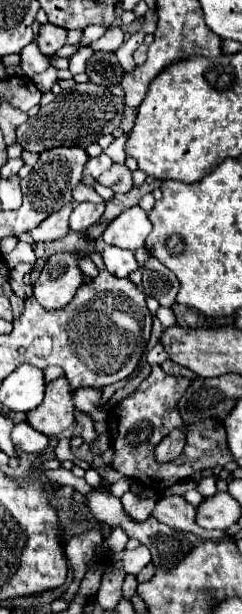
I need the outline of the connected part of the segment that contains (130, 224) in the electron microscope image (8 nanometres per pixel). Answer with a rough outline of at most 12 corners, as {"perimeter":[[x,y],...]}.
{"perimeter":[[136,205],[102,233],[108,245],[136,251],[152,225]]}

